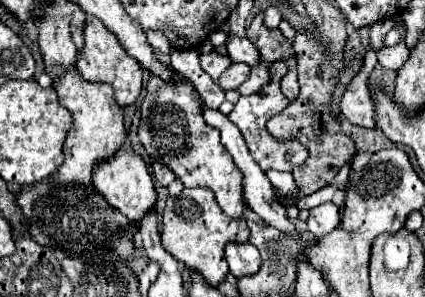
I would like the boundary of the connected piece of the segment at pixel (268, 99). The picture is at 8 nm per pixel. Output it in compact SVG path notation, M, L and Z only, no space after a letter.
M279 62L279 64L273 68L273 80L271 80L269 84L261 86L259 94L241 96L239 102L235 104L233 112L229 114L229 120L241 130L241 134L243 134L243 138L245 138L245 142L247 142L247 148L249 148L253 160L255 160L265 172L269 172L269 170L291 172L291 170L293 170L295 166L299 166L299 164L307 158L307 154L309 154L307 146L303 146L301 142L297 142L297 140L279 142L279 140L267 130L267 122L269 122L275 114L279 114L281 110L285 110L287 104L291 104L291 102L287 102L287 98L285 98L283 92L279 90L279 76L281 76L281 74L285 74L285 64L283 64L283 62Z

